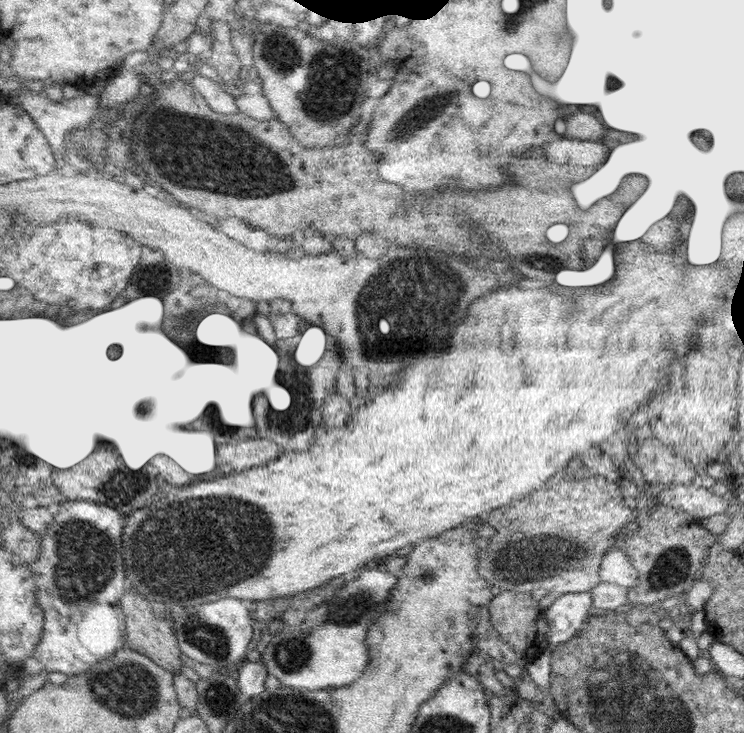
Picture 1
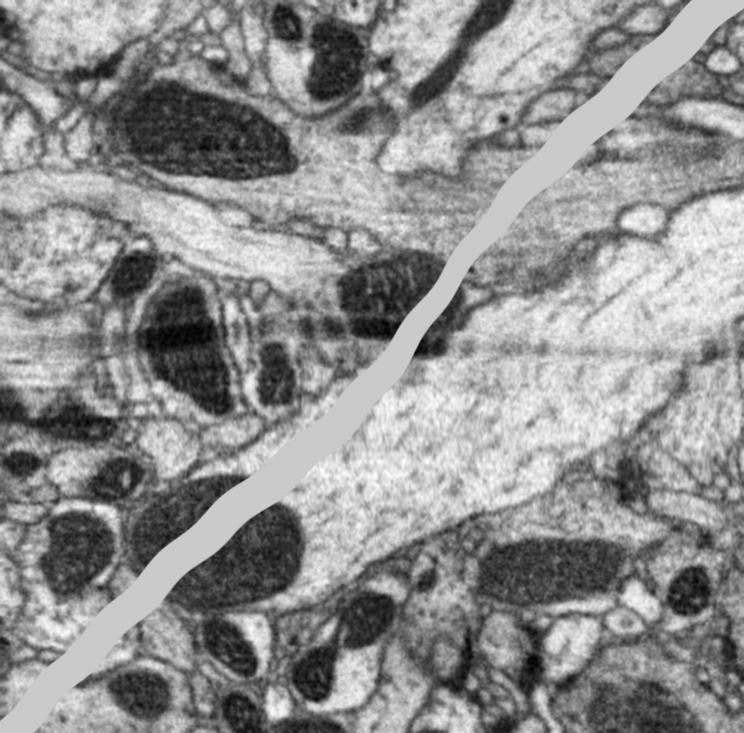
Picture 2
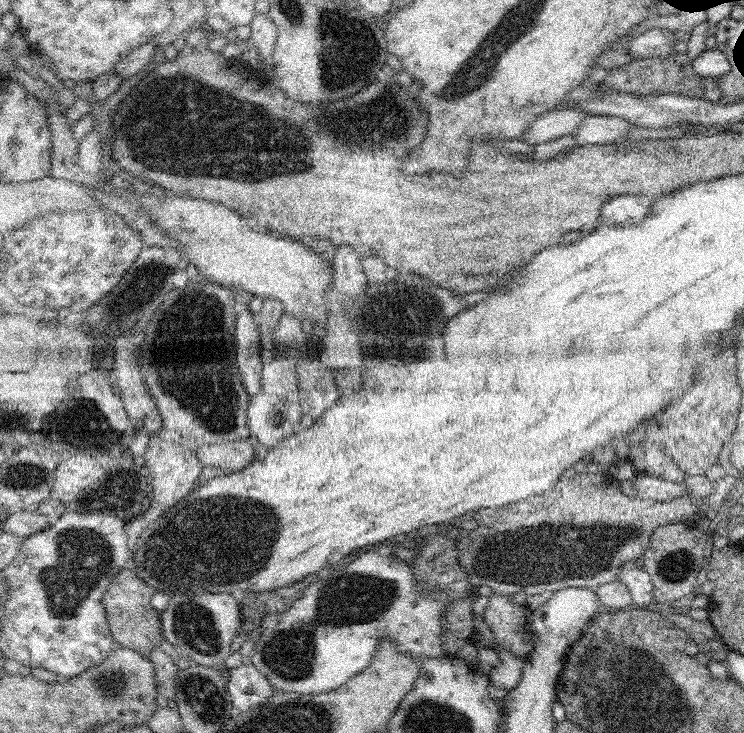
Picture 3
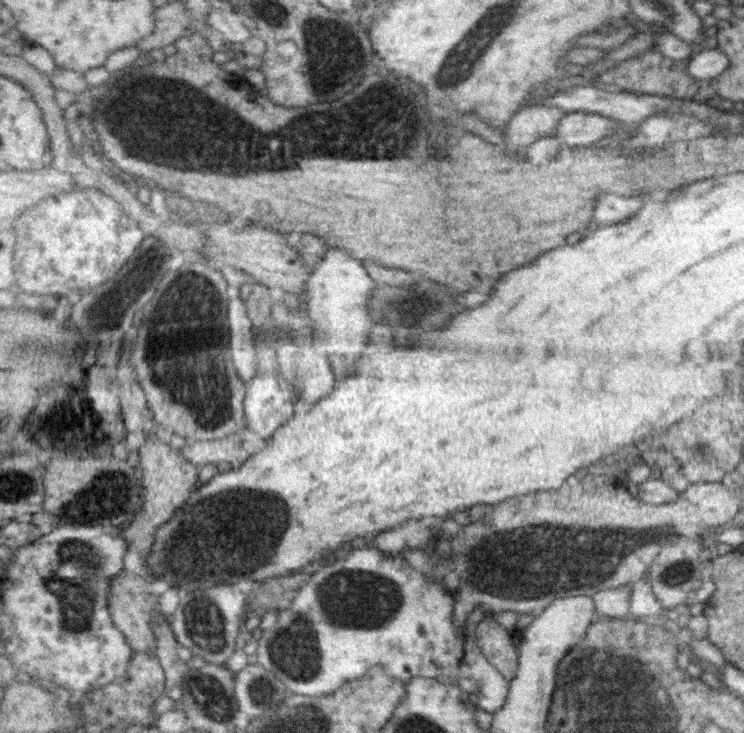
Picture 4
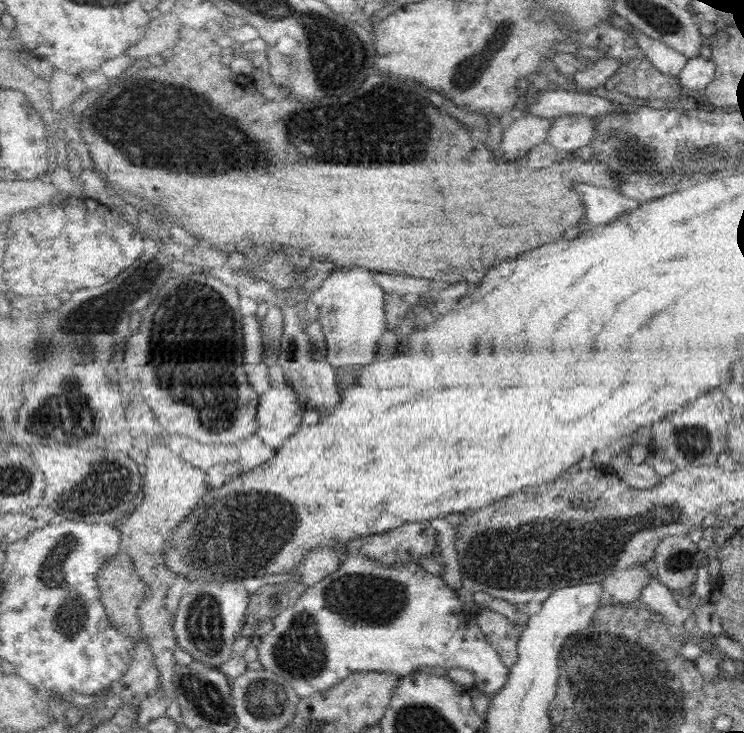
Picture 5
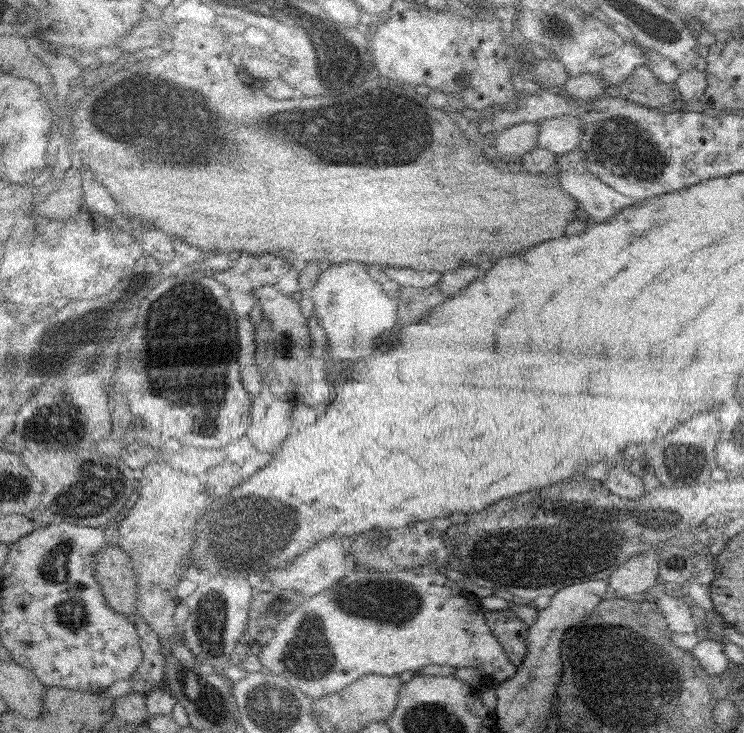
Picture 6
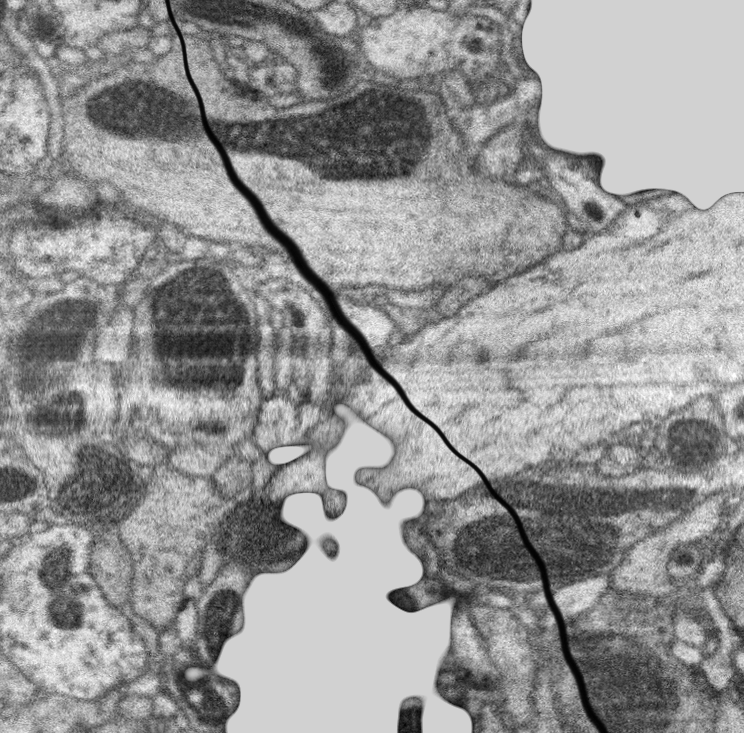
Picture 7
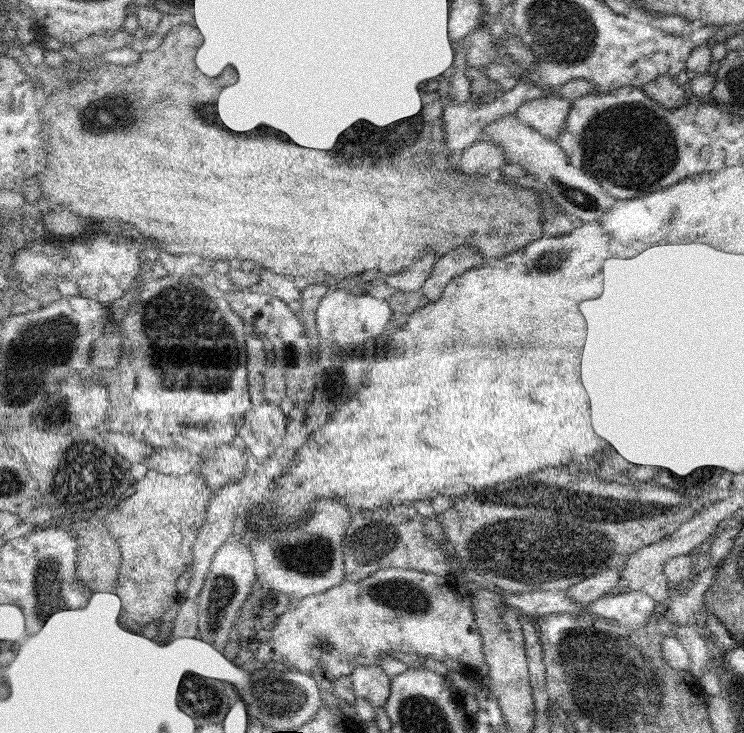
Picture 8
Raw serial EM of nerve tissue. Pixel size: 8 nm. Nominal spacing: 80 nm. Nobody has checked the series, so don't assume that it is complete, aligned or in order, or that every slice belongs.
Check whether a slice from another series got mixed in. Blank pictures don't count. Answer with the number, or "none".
none

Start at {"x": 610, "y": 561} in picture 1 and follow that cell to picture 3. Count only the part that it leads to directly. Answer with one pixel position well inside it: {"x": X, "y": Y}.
{"x": 637, "y": 580}

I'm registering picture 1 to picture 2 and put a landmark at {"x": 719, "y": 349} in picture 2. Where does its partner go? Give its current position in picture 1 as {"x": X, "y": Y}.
{"x": 727, "y": 340}

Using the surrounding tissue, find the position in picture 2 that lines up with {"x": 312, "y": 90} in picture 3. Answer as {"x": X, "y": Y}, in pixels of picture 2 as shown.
{"x": 302, "y": 95}

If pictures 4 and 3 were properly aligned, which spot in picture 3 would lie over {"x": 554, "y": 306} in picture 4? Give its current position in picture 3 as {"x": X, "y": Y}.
{"x": 545, "y": 302}

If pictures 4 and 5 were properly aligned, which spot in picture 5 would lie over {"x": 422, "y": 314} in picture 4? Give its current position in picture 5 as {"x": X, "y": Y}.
{"x": 419, "y": 315}

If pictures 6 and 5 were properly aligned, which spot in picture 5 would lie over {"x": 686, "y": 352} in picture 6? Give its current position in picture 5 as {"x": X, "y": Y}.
{"x": 688, "y": 344}

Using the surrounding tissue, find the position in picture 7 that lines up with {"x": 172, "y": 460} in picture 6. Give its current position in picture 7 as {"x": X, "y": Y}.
{"x": 183, "y": 457}

